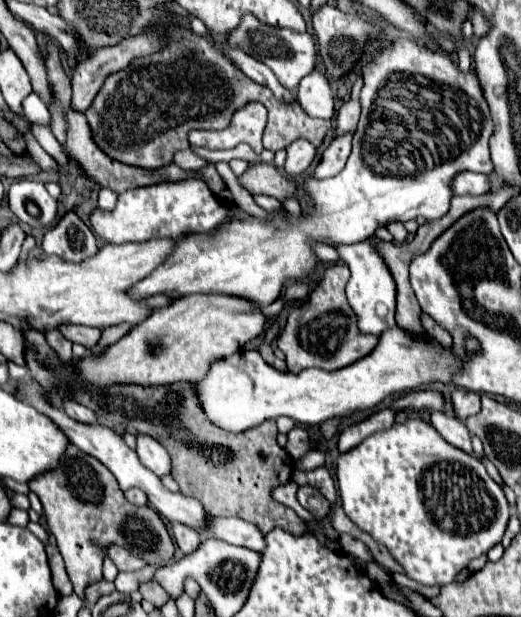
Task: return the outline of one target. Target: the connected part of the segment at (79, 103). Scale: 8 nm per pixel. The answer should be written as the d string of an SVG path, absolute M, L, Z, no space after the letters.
M148 30L148 34L140 34L136 38L126 38L124 42L120 42L116 46L108 46L104 50L98 50L96 54L92 54L92 58L86 58L84 62L80 62L78 68L74 70L74 76L72 76L72 90L74 90L72 108L76 112L86 112L90 108L92 100L94 100L94 94L100 90L100 86L104 82L104 76L108 76L108 72L122 70L124 66L128 66L128 62L132 58L140 58L144 54L152 54L152 50L156 50L156 46L160 46L160 36L158 36L158 32Z

